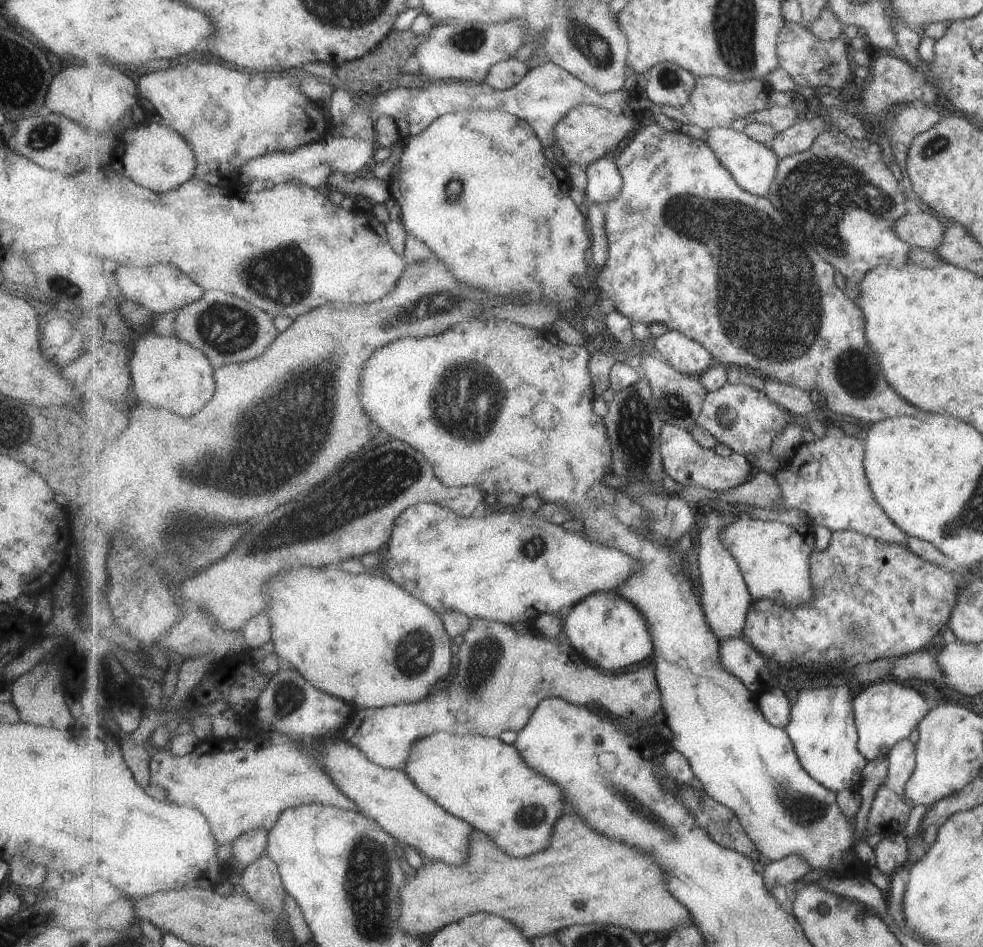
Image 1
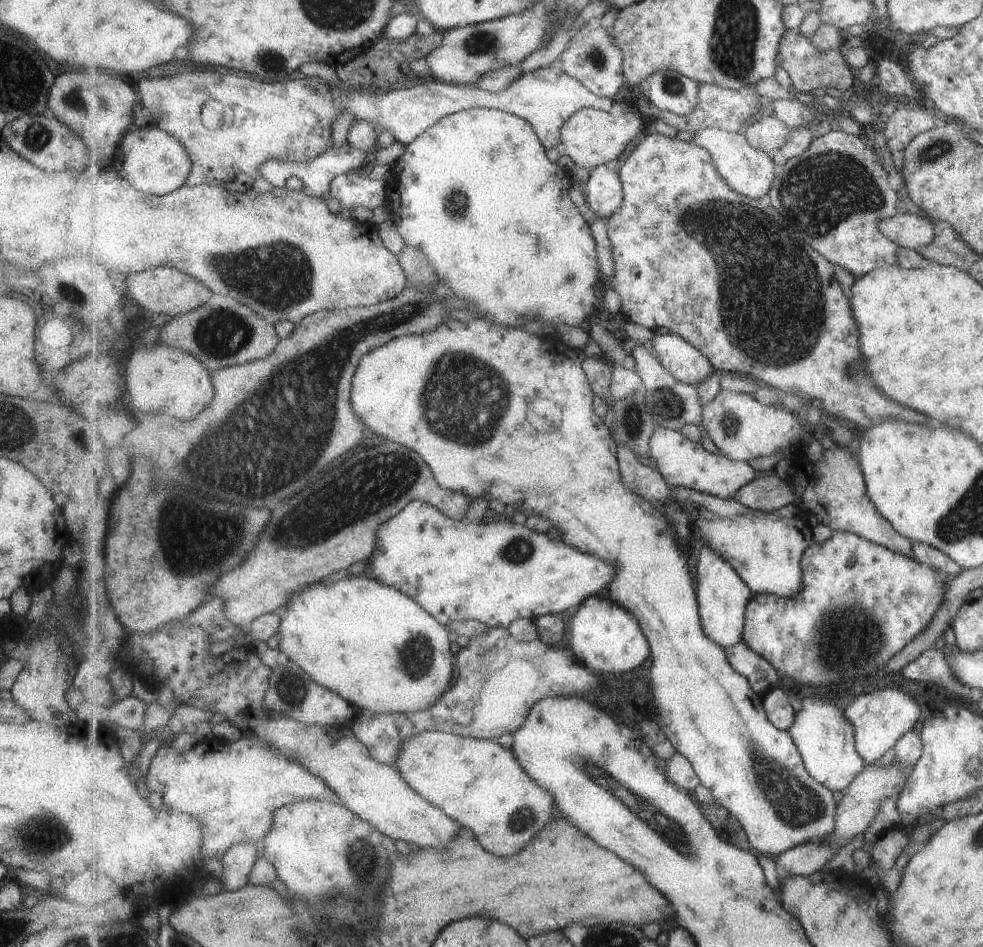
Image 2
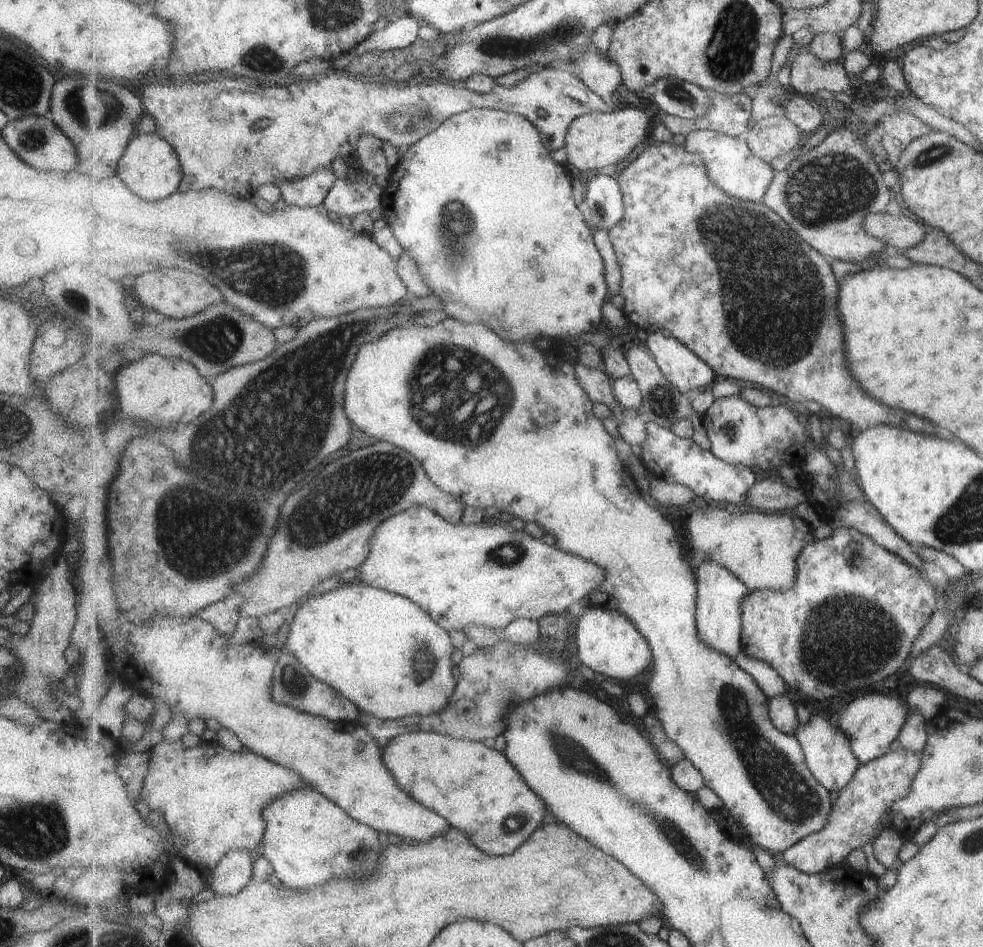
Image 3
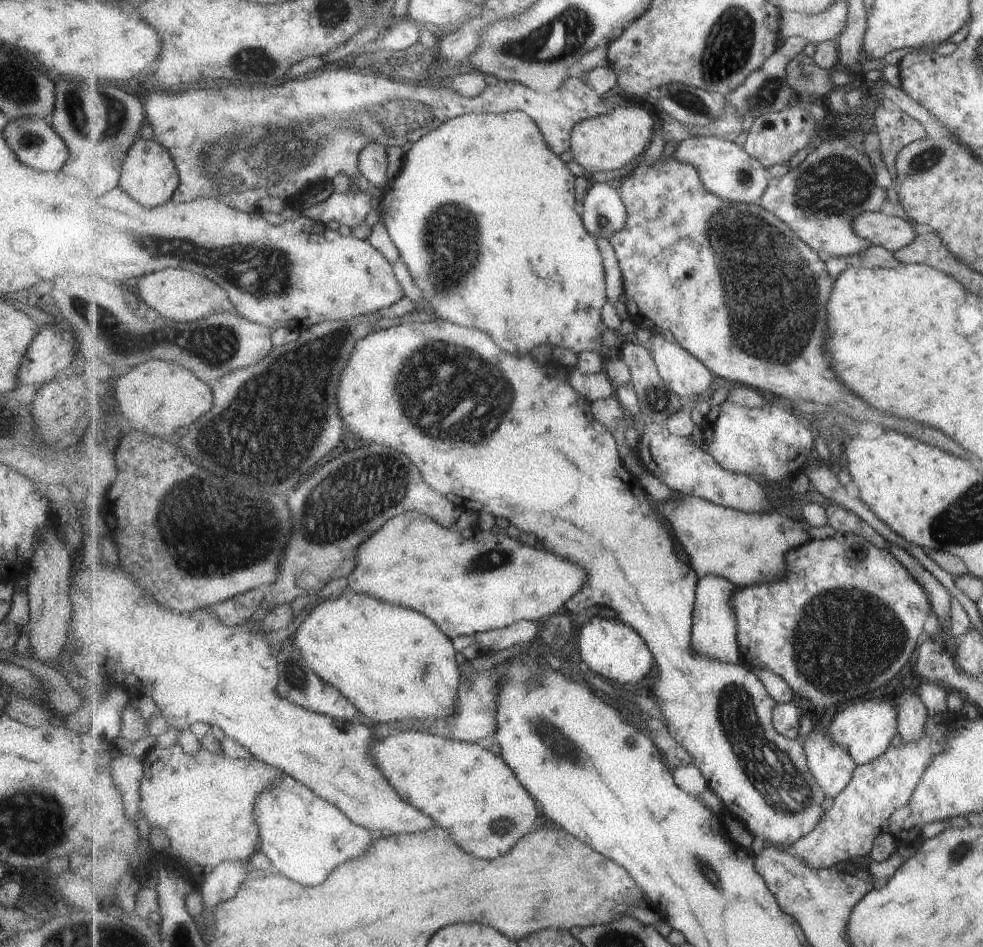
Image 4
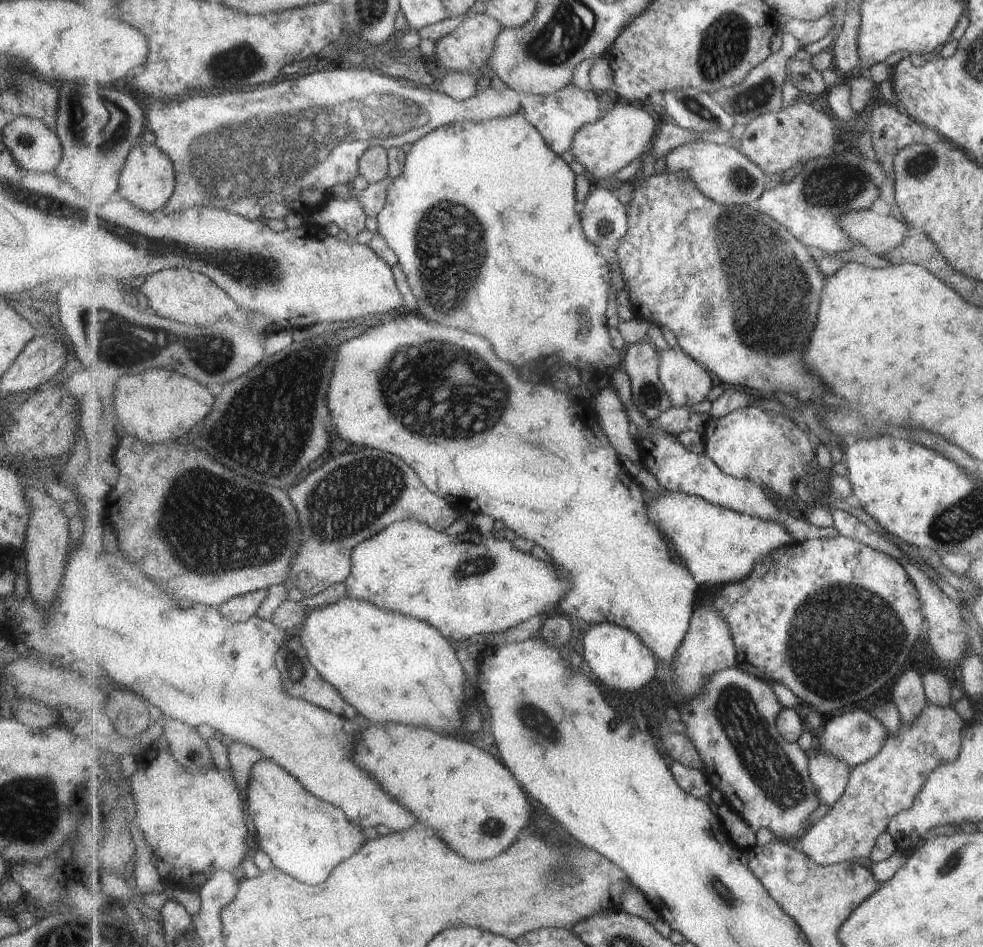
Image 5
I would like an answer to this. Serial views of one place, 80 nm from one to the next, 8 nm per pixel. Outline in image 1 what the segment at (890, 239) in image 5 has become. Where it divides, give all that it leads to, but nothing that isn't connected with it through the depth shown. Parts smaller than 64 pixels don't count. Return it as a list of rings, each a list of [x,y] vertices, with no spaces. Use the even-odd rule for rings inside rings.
[[[918,211],[898,218],[892,224],[892,232],[910,249],[919,247],[931,251],[941,242],[945,225],[935,214]]]

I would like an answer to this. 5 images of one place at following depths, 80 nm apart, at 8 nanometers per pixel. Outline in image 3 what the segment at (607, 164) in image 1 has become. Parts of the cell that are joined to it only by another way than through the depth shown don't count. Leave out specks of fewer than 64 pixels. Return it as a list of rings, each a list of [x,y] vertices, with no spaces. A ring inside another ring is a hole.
[[[597,174],[588,181],[586,204],[591,210],[594,230],[610,231],[625,218],[625,204],[619,184],[618,180],[605,174]]]

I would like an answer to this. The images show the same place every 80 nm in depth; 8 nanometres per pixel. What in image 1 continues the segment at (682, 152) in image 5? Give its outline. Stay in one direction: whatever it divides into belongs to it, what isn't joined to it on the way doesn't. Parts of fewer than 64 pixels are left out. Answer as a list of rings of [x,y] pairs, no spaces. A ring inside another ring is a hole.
[[[727,127],[712,128],[708,131],[704,141],[715,151],[721,164],[729,169],[731,176],[737,180],[737,184],[741,184],[747,192],[751,192],[755,196],[769,196],[769,190],[771,190],[775,177],[778,175],[780,161],[772,147],[753,140],[744,132]]]

